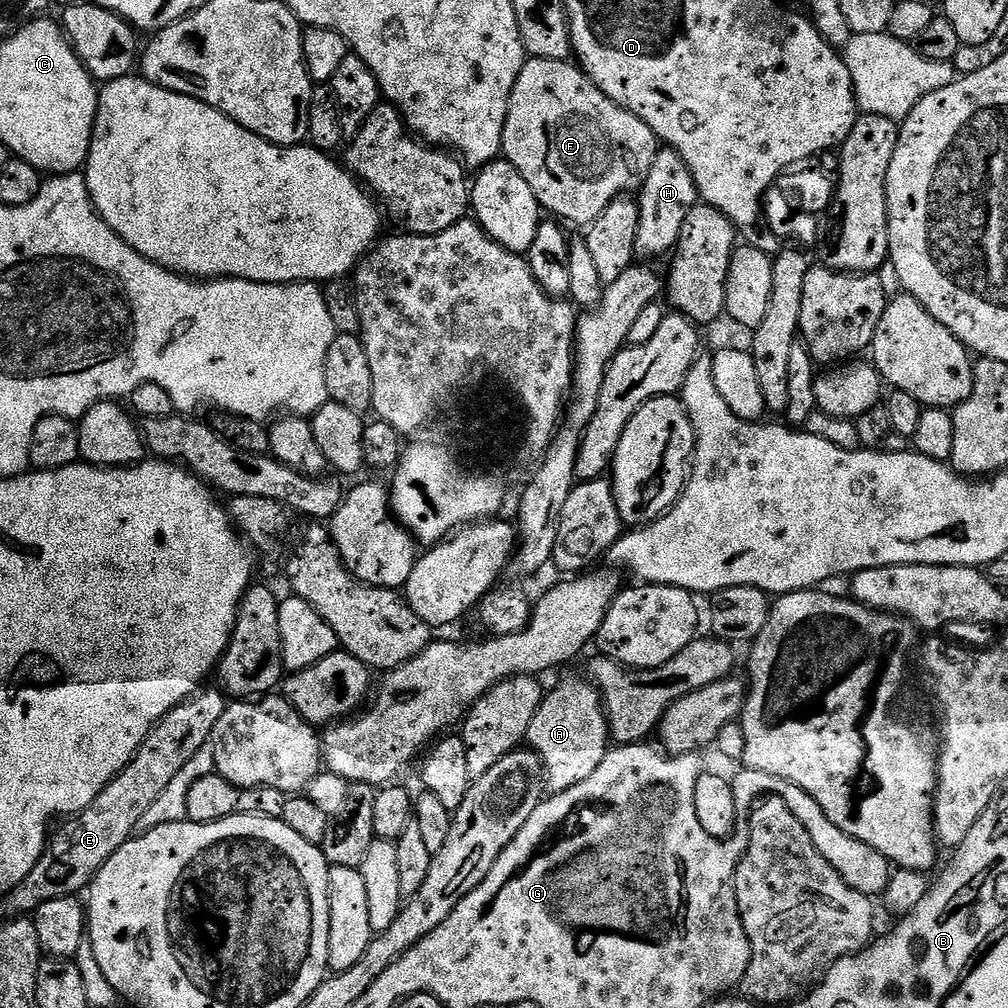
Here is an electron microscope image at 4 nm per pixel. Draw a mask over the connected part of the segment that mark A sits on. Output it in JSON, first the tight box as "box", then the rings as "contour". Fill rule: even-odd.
{"box":[526,680,610,793],"contour":[[[564,680],[553,692],[551,689],[538,706],[534,722],[530,722],[526,744],[540,755],[547,787],[553,793],[565,792],[578,786],[578,782],[586,782],[602,766],[602,758],[610,751],[608,714],[600,699],[600,690],[584,680]]]}

